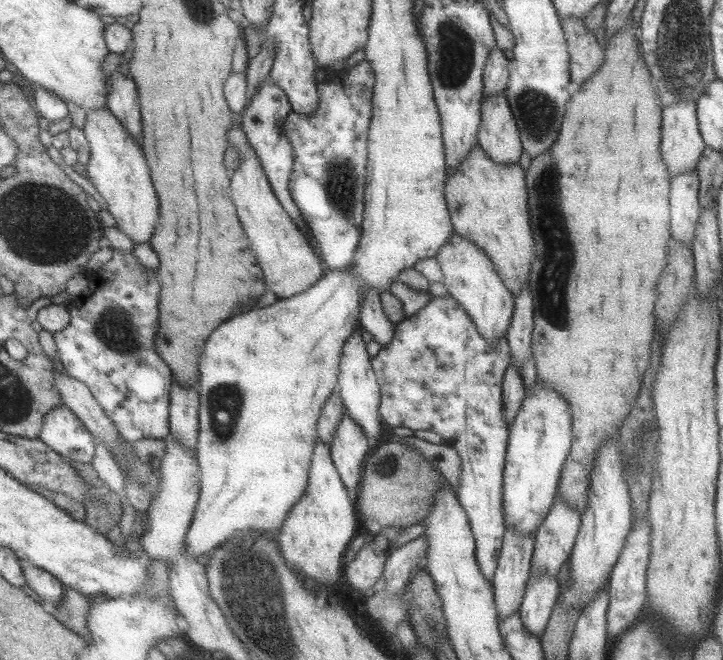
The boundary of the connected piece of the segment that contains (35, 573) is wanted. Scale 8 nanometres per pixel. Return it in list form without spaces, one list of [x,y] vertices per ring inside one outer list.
[[[34,563],[24,566],[24,572],[29,586],[45,598],[46,604],[52,607],[64,603],[63,598],[68,586],[61,579],[57,579],[55,574]]]

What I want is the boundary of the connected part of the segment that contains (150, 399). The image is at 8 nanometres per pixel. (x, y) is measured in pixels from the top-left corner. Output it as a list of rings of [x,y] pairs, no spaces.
[[[107,237],[103,238],[103,246],[110,246],[114,250],[114,257],[106,263],[102,268],[97,271],[90,272],[91,285],[88,288],[88,291],[72,301],[72,304],[68,306],[73,315],[72,324],[55,334],[56,341],[58,341],[60,349],[60,358],[62,358],[63,366],[65,367],[68,374],[72,375],[74,378],[85,382],[96,395],[96,398],[101,402],[101,405],[105,408],[105,411],[109,414],[109,417],[116,423],[116,428],[120,430],[120,434],[126,440],[130,442],[140,442],[144,439],[168,439],[172,434],[172,425],[171,425],[171,406],[173,405],[173,388],[176,381],[176,375],[172,368],[168,366],[168,362],[160,353],[156,350],[156,344],[158,336],[160,336],[160,322],[162,322],[162,308],[160,307],[160,302],[162,302],[162,284],[161,276],[159,275],[158,269],[148,268],[144,266],[139,258],[135,255],[134,251],[124,253],[114,249],[110,240]]]

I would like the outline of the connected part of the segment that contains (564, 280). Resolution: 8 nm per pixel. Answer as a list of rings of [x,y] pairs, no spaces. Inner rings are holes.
[[[631,19],[612,39],[608,39],[608,47],[604,49],[606,55],[604,64],[599,66],[598,72],[594,76],[580,85],[578,94],[574,94],[570,98],[557,141],[550,147],[550,150],[532,159],[525,178],[528,189],[530,226],[535,248],[529,280],[535,321],[531,339],[532,352],[538,368],[537,380],[544,386],[553,388],[569,404],[573,440],[561,470],[557,494],[580,514],[583,514],[589,503],[591,476],[597,452],[608,439],[612,439],[612,436],[619,433],[624,419],[630,414],[639,397],[644,374],[650,365],[651,344],[654,342],[655,332],[655,303],[659,294],[657,284],[667,265],[667,248],[671,239],[671,206],[669,201],[671,176],[659,151],[663,112],[660,110],[660,100],[654,94],[650,71],[643,59],[643,54],[640,52],[641,47],[636,41],[637,38],[638,29],[635,28]]]

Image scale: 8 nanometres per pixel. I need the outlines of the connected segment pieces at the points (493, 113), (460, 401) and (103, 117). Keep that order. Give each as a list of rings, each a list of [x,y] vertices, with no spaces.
[[[506,92],[483,98],[477,140],[483,152],[496,164],[519,162],[523,146]]]
[[[448,296],[433,297],[428,304],[424,306],[418,313],[407,316],[404,321],[396,324],[396,334],[391,344],[382,347],[376,357],[373,358],[373,368],[377,374],[377,381],[381,385],[381,415],[385,418],[386,424],[390,425],[392,429],[396,426],[404,426],[413,432],[418,430],[433,431],[440,435],[443,443],[454,447],[462,459],[462,473],[460,475],[460,488],[459,488],[459,503],[468,515],[471,531],[475,538],[475,555],[478,561],[480,573],[484,575],[486,581],[491,582],[498,566],[498,557],[501,553],[503,545],[503,538],[505,530],[507,529],[504,524],[503,513],[503,470],[505,469],[505,456],[507,453],[507,444],[510,434],[510,424],[508,424],[503,417],[503,392],[502,381],[504,380],[506,370],[510,367],[512,354],[510,354],[510,347],[506,335],[500,337],[497,342],[487,344],[484,337],[478,333],[478,327],[472,323],[472,318],[466,315],[466,311],[462,306],[452,297]]]
[[[109,109],[95,110],[88,112],[88,123],[84,128],[92,145],[92,160],[87,166],[88,178],[93,182],[95,188],[103,195],[110,212],[118,221],[117,228],[133,239],[137,245],[152,242],[154,235],[161,226],[161,198],[155,185],[152,169],[149,165],[149,157],[145,147],[139,144],[139,140],[126,128],[126,125]]]

